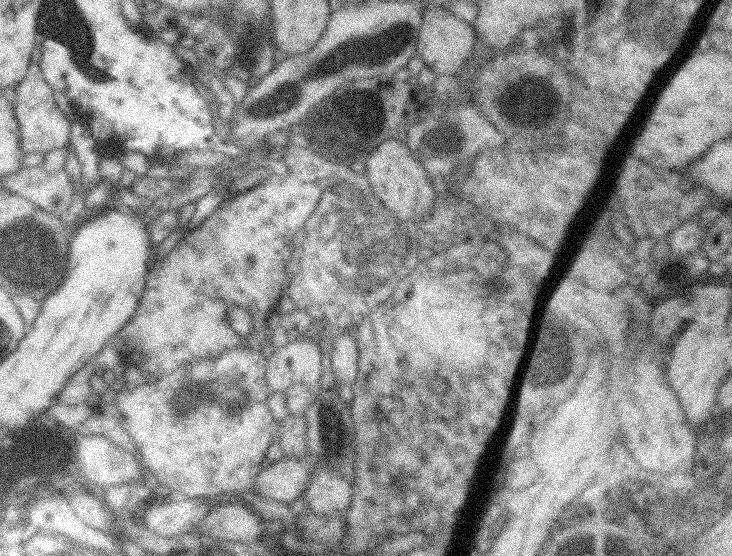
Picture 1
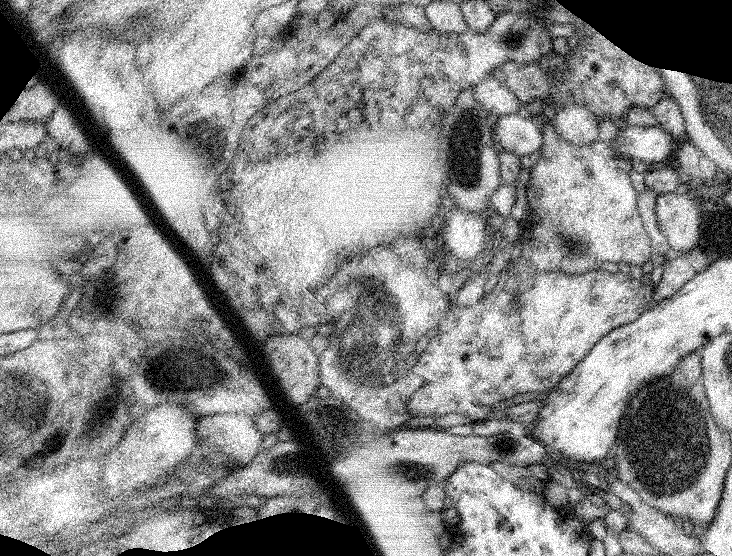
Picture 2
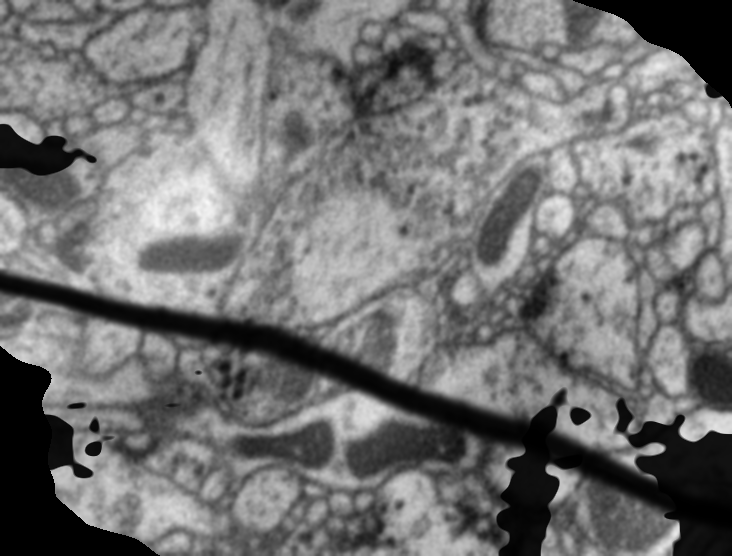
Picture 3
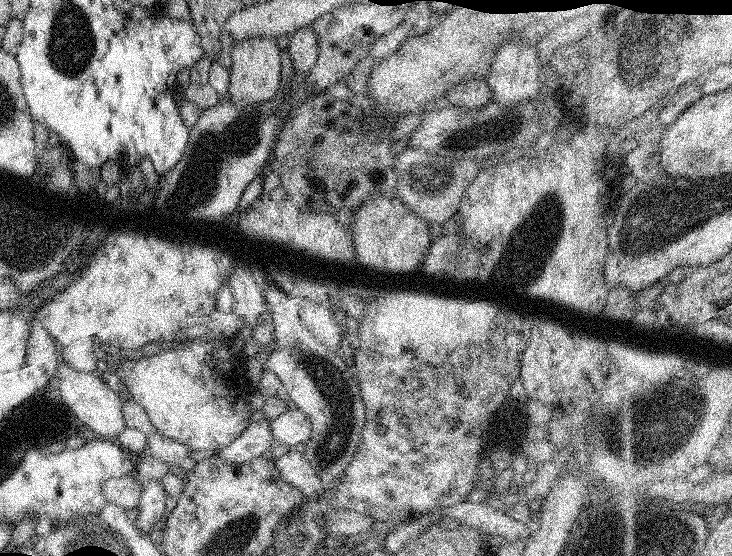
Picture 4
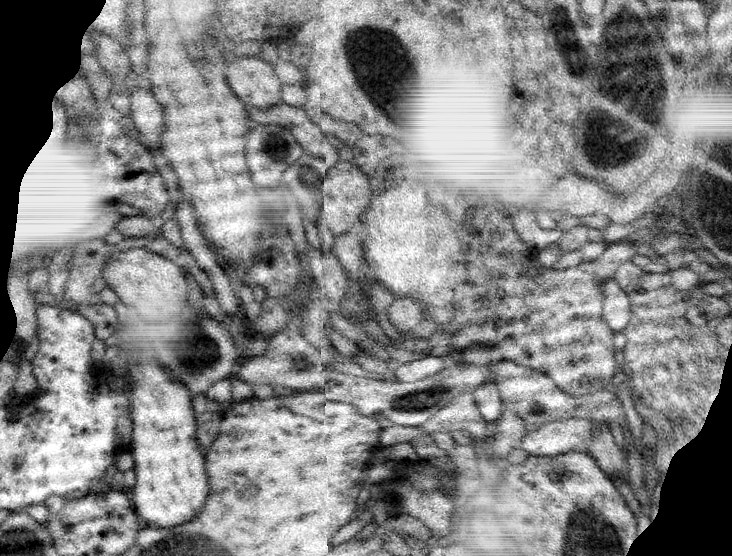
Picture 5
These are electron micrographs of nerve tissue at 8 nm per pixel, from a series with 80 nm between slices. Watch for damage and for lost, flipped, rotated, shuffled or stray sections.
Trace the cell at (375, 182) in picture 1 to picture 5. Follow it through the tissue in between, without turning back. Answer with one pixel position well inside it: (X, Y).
(340, 198)

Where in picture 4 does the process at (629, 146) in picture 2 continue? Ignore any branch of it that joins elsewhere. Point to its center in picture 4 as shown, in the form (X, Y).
(150, 505)

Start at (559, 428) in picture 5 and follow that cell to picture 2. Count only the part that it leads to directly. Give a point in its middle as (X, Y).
(495, 96)

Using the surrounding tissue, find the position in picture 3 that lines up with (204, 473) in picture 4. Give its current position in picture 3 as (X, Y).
(639, 223)

